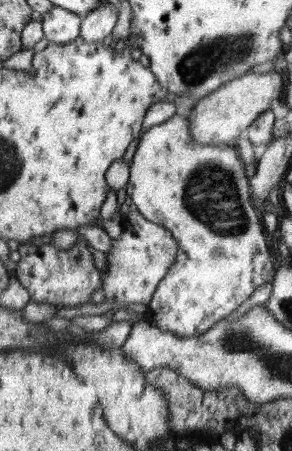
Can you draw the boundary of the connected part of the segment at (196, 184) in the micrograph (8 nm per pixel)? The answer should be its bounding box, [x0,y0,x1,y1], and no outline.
[126,114,276,338]

